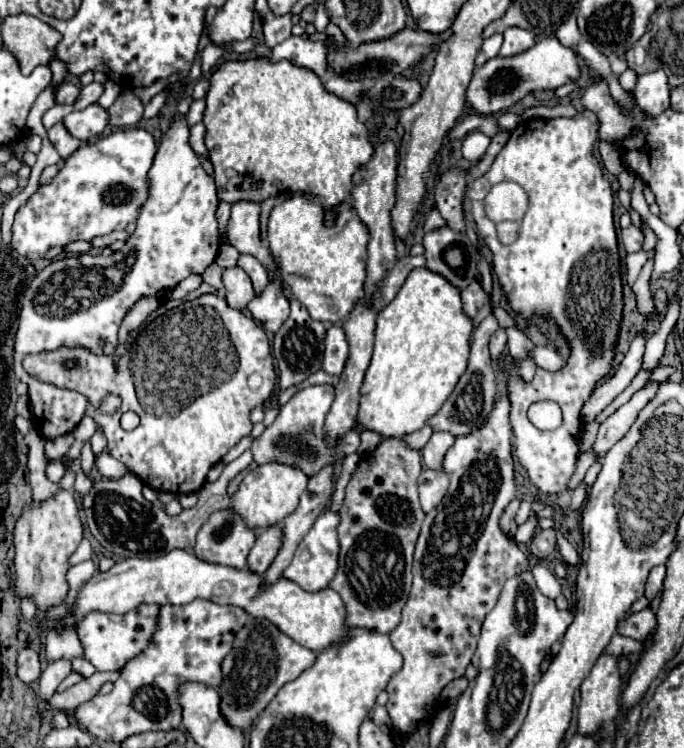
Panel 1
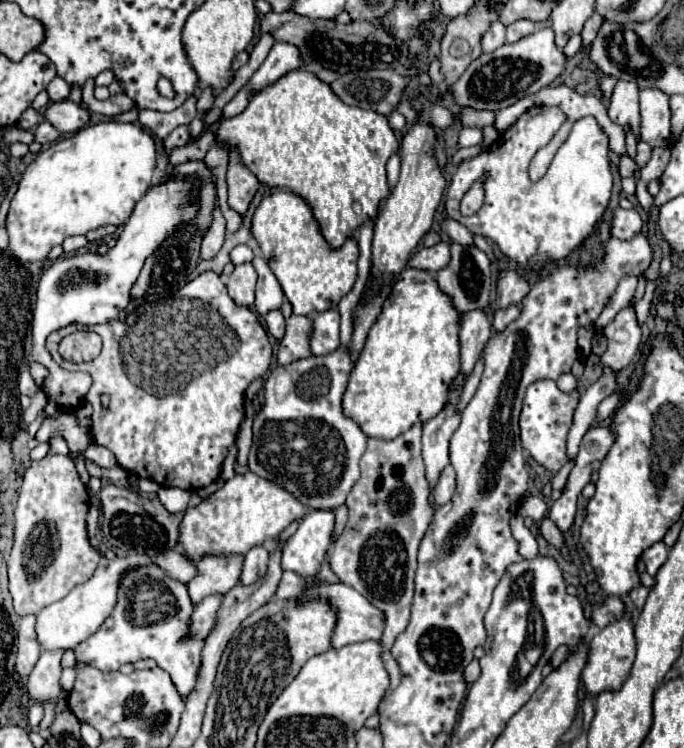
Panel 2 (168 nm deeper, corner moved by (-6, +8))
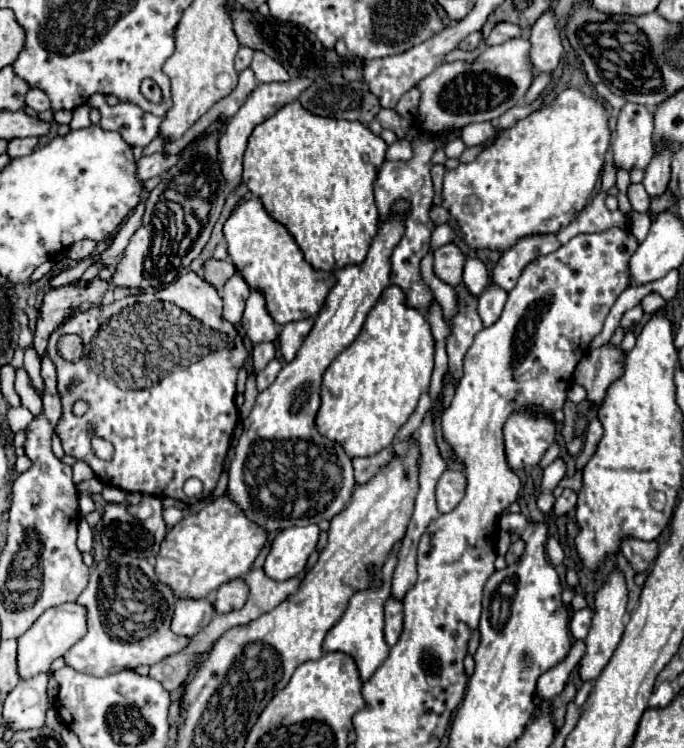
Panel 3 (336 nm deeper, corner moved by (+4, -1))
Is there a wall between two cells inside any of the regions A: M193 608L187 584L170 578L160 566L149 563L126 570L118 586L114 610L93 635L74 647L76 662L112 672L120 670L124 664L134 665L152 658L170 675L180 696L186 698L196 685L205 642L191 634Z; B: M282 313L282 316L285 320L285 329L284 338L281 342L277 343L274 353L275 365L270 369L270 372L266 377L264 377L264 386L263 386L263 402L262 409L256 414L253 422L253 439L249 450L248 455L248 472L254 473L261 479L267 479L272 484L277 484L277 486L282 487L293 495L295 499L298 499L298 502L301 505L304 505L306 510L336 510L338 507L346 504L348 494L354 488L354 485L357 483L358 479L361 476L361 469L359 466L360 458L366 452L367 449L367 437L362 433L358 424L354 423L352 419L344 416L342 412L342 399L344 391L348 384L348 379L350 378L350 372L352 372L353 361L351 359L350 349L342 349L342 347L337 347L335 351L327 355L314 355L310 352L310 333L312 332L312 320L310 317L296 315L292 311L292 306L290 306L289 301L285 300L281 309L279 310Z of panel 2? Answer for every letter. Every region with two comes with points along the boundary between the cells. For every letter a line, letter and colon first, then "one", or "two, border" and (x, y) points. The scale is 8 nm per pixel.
A: one
B: two, border (313, 354), (298, 358), (287, 364), (275, 365)

